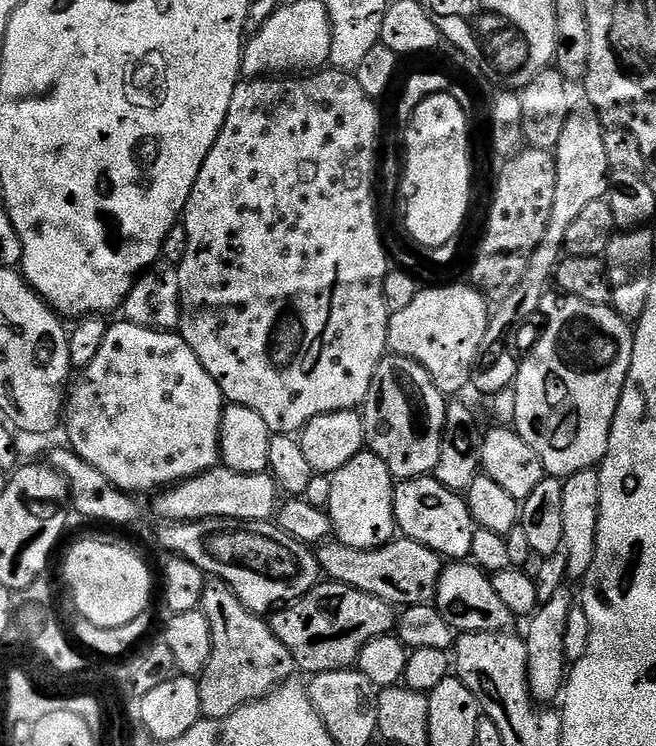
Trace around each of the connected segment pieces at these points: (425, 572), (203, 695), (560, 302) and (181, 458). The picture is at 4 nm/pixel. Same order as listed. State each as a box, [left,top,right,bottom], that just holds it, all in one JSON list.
[[315,538,442,606],[198,583,294,720],[514,290,634,478],[62,319,226,494]]

